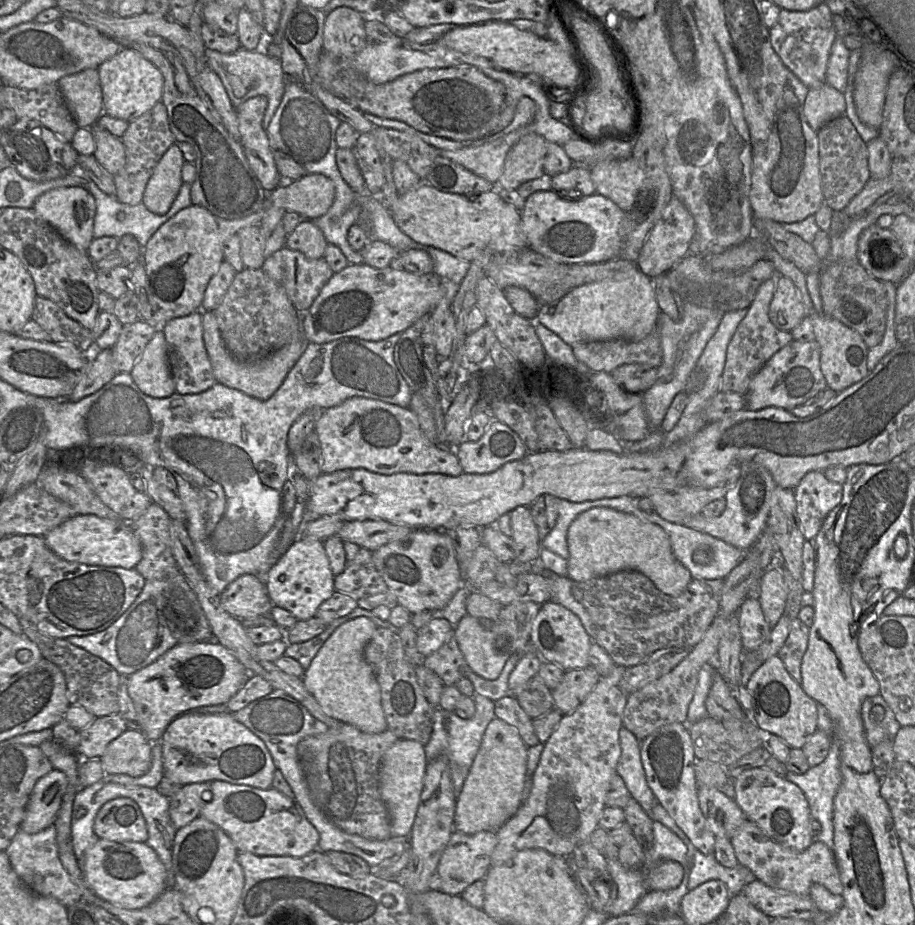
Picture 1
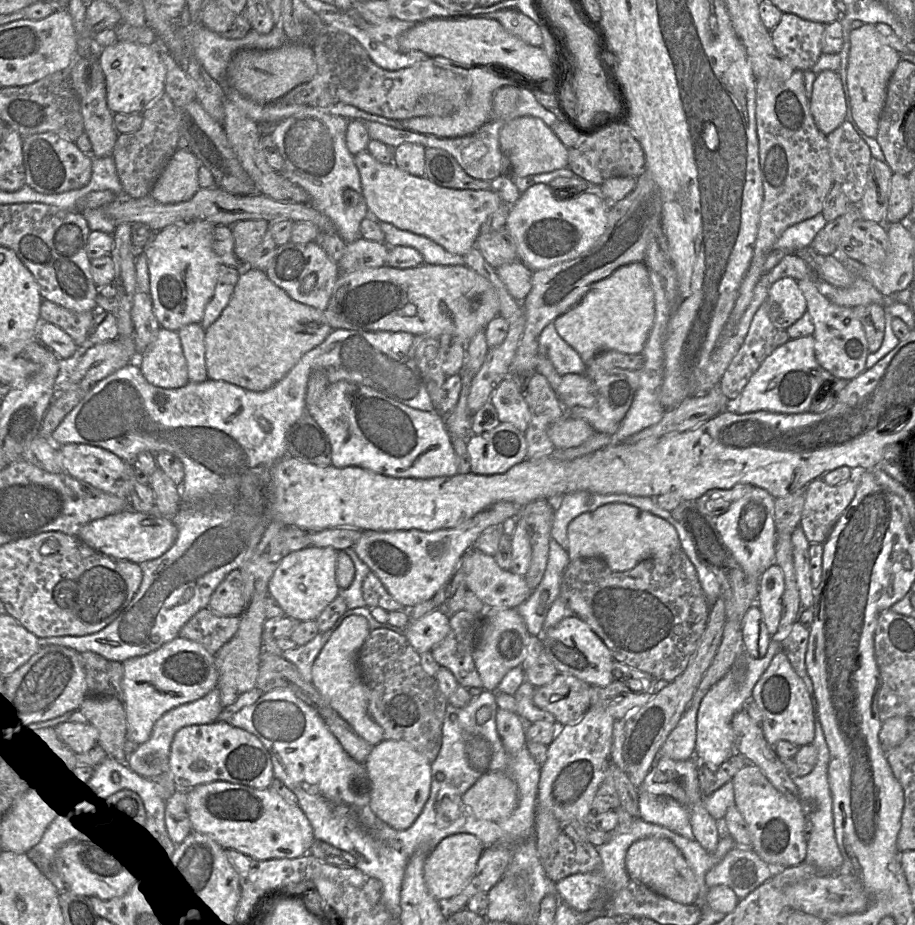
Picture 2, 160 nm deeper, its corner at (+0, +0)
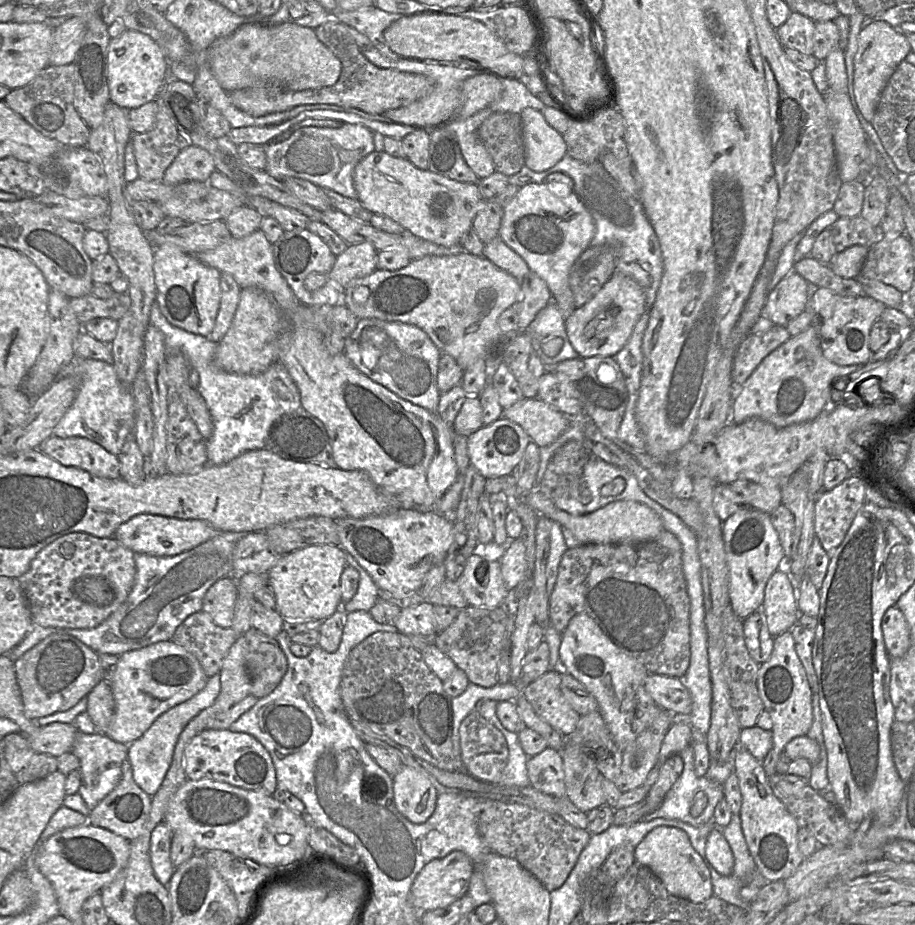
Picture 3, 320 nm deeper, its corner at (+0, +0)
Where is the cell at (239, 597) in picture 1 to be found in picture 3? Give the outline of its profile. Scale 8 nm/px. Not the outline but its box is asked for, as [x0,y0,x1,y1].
[202,576,237,628]

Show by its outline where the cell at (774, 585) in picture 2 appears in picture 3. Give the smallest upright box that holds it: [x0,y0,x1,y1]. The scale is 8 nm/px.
[761,568,800,637]

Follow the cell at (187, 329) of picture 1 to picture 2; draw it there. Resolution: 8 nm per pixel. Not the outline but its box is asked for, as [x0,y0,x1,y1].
[177,323,208,382]

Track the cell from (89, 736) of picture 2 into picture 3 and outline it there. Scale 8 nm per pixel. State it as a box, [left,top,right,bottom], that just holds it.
[26,722,77,758]

